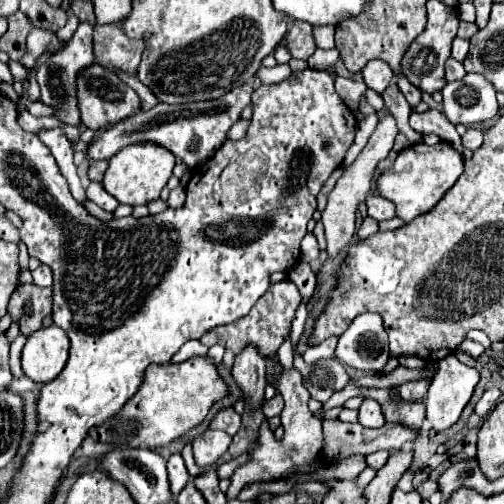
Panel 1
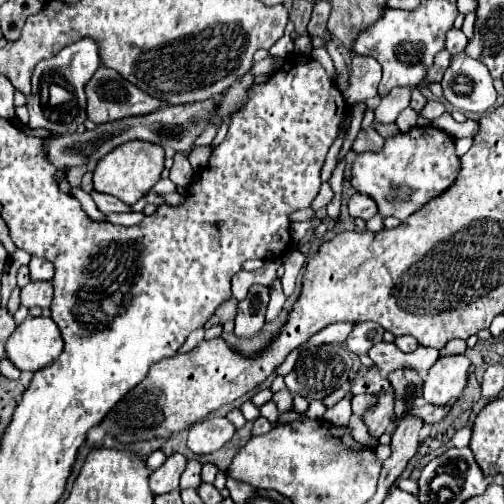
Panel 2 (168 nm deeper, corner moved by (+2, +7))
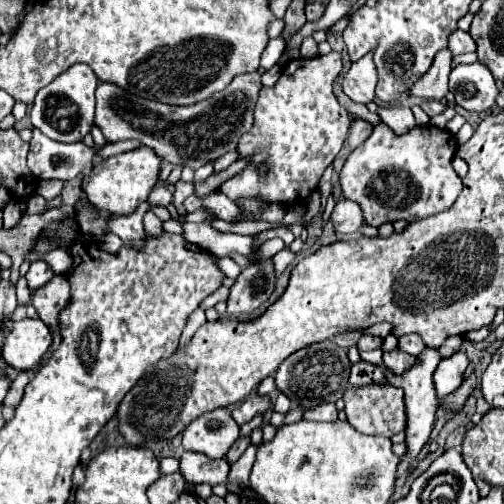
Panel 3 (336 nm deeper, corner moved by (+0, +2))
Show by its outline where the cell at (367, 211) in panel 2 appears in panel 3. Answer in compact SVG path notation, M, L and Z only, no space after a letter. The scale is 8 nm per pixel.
M340 200L334 206L332 220L336 224L336 230L342 232L342 234L352 234L352 232L360 230L366 224L362 208L352 200Z

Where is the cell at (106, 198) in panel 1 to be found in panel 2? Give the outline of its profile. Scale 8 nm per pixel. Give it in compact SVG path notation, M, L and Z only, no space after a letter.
M92 191L92 199L94 199L96 207L98 207L102 213L106 213L106 215L132 211L128 205L124 205L120 199L116 199L116 197L112 197L112 195L104 195L104 193L98 193L98 191Z

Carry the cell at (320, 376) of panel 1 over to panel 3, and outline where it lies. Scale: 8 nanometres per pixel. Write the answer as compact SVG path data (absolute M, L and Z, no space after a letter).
M332 340L310 344L308 348L302 348L294 352L290 358L282 362L282 366L276 370L276 386L286 394L294 404L300 404L304 408L316 408L326 402L336 402L344 396L348 388L348 376L350 376L350 360L346 350L342 350Z

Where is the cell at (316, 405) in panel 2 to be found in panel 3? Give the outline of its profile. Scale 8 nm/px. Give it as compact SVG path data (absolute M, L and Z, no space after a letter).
M254 444L248 446L246 452L232 464L232 468L230 468L230 482L226 484L230 492L240 494L240 486L248 486L248 474L252 470L256 450L258 450L258 446L254 446Z

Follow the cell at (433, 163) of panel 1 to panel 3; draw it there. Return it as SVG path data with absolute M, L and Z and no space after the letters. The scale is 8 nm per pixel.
M378 124L374 126L374 132L370 134L370 138L348 156L340 172L342 194L344 198L354 200L362 206L364 218L370 226L380 226L380 224L396 222L396 220L416 222L416 220L434 216L438 212L452 208L452 204L462 192L462 178L456 174L452 166L454 156L456 156L456 138L448 130L442 130L436 126L416 126L410 132L398 136L386 124Z

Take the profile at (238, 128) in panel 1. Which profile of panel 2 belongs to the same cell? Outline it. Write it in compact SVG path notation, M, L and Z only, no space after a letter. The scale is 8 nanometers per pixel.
M210 124L205 131L195 140L192 147L185 152L188 155L195 146L210 145L218 132L218 126Z

